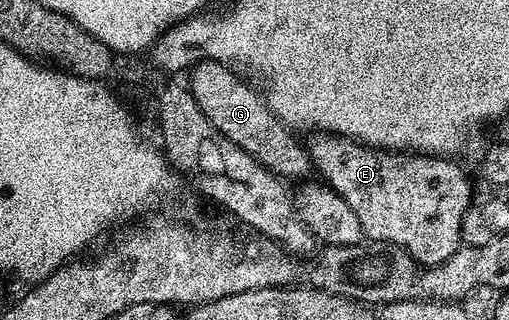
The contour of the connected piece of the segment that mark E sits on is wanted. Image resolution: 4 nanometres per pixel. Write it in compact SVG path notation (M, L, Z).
M314 132L309 135L308 151L313 162L313 169L322 173L321 179L325 185L331 186L332 189L340 195L348 204L348 208L352 208L352 212L356 212L356 220L360 220L360 228L363 235L367 239L371 238L374 244L389 244L397 246L399 249L407 251L407 253L425 267L438 266L440 263L447 262L462 245L462 228L463 218L467 211L472 208L472 184L469 176L464 172L463 168L458 166L451 159L444 156L419 155L414 152L395 152L393 150L379 150L373 146L366 146L362 142L356 142L353 138L343 138L336 134L328 134L325 132Z

